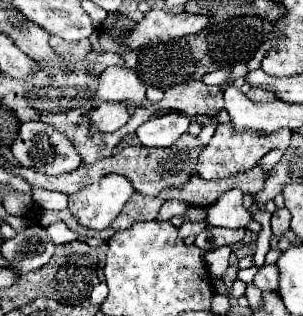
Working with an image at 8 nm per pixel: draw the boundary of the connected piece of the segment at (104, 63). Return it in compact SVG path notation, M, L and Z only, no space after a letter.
M91 52L87 56L87 60L89 60L89 72L93 72L93 74L101 74L111 64L121 64L123 66L123 60L117 54L113 54L113 52L109 52L109 54L107 52L103 52L103 54Z

